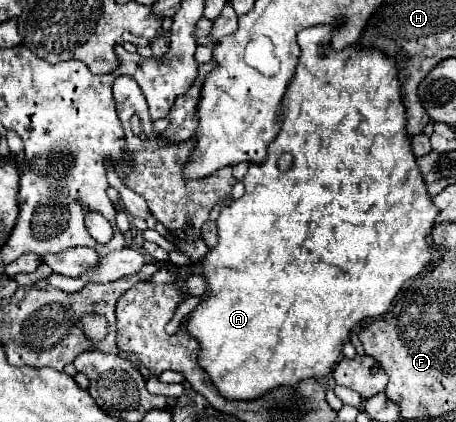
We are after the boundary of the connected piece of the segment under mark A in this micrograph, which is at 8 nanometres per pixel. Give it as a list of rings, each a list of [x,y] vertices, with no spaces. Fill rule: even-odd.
[[[331,25],[309,27],[297,35],[301,57],[295,69],[295,75],[287,87],[287,93],[281,103],[281,129],[275,141],[267,147],[267,159],[259,165],[251,163],[249,171],[243,179],[245,195],[221,209],[217,219],[217,235],[219,241],[203,259],[203,275],[207,279],[207,291],[201,295],[195,311],[187,315],[187,333],[199,341],[199,365],[205,369],[219,395],[229,401],[251,401],[259,399],[275,387],[281,385],[299,385],[303,379],[321,379],[329,375],[335,363],[341,361],[341,349],[349,339],[349,331],[367,317],[383,315],[405,281],[413,279],[421,273],[421,269],[431,261],[431,251],[427,245],[427,235],[435,227],[435,217],[439,215],[435,205],[431,203],[431,195],[423,185],[419,167],[415,163],[415,155],[411,151],[411,137],[405,133],[405,107],[401,101],[399,81],[395,77],[395,61],[387,61],[381,53],[367,53],[365,49],[347,47],[343,51],[329,51],[325,57],[319,55],[321,41],[327,41],[335,31]],[[283,153],[293,155],[293,165],[287,171],[279,171],[277,159]]]

